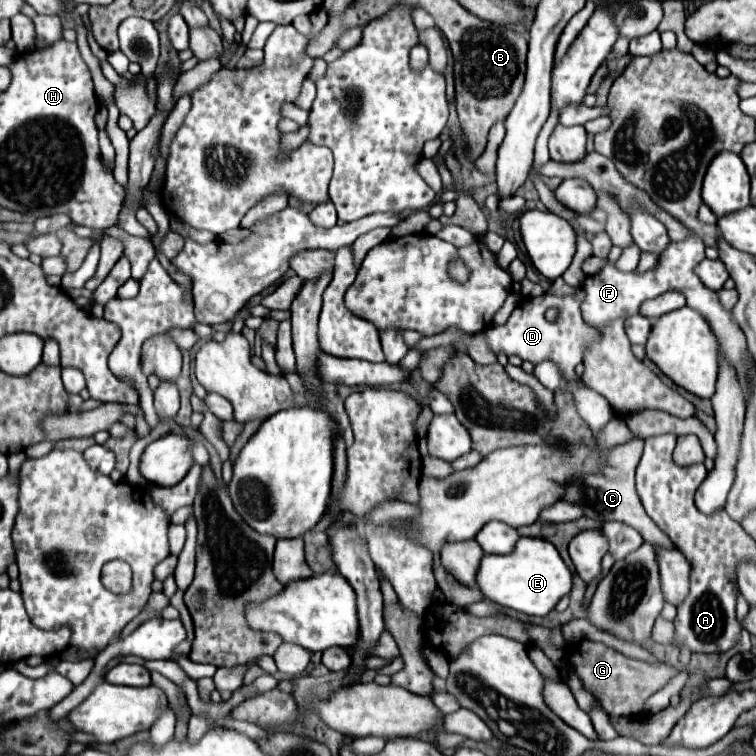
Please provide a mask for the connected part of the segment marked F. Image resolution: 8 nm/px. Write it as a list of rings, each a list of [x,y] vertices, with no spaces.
[[[692,234],[690,238],[682,240],[682,242],[672,242],[666,252],[662,254],[662,260],[656,264],[654,270],[644,272],[644,274],[636,274],[636,272],[618,272],[612,262],[608,262],[598,274],[588,276],[584,282],[584,304],[582,304],[582,316],[586,322],[590,322],[592,326],[604,326],[608,320],[620,318],[620,316],[632,316],[638,312],[640,304],[648,298],[654,298],[662,292],[668,290],[680,290],[686,296],[686,302],[692,310],[698,310],[702,316],[706,316],[706,320],[710,322],[712,330],[716,332],[716,338],[722,344],[722,350],[726,354],[726,358],[734,364],[734,368],[738,370],[740,382],[744,386],[744,394],[748,394],[748,384],[746,384],[746,370],[748,364],[744,360],[746,354],[746,340],[744,340],[744,332],[740,332],[740,328],[736,328],[736,322],[732,320],[732,312],[724,310],[722,304],[718,302],[716,292],[712,292],[710,288],[704,288],[700,284],[700,278],[696,278],[694,268],[696,264],[700,264],[700,260],[704,260],[704,242],[698,234]]]

